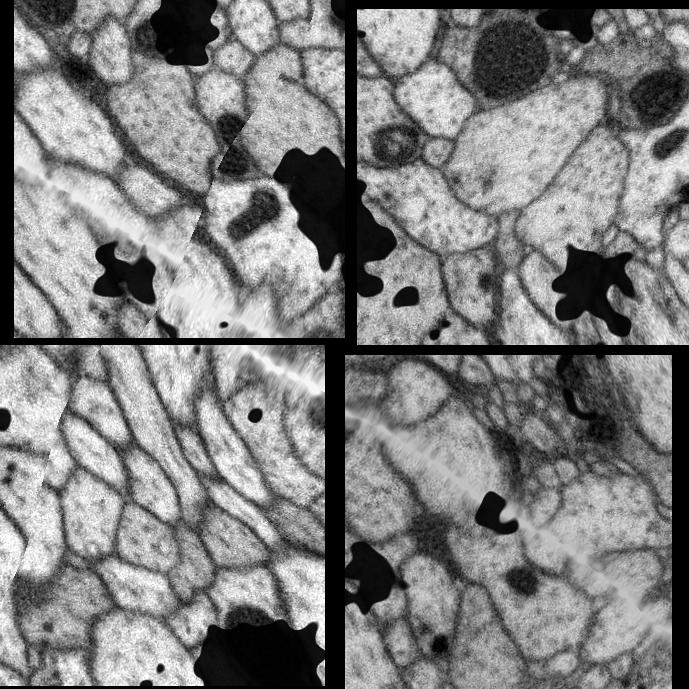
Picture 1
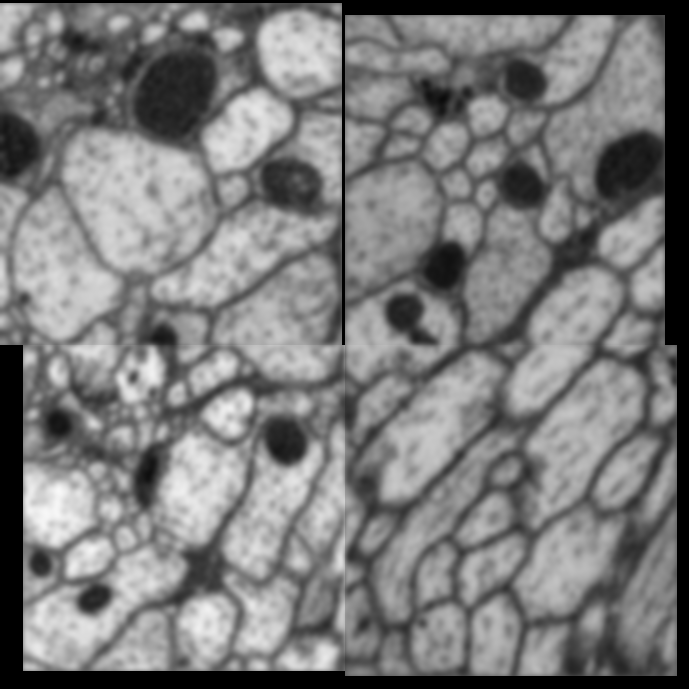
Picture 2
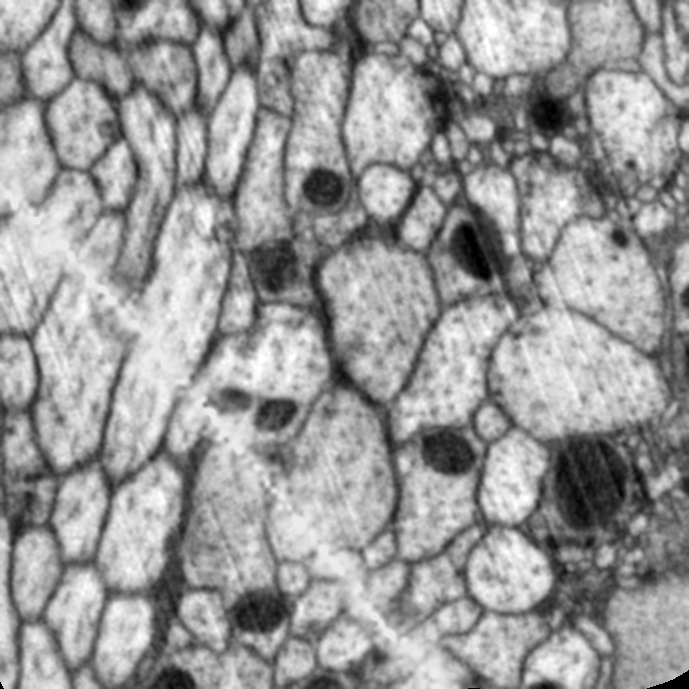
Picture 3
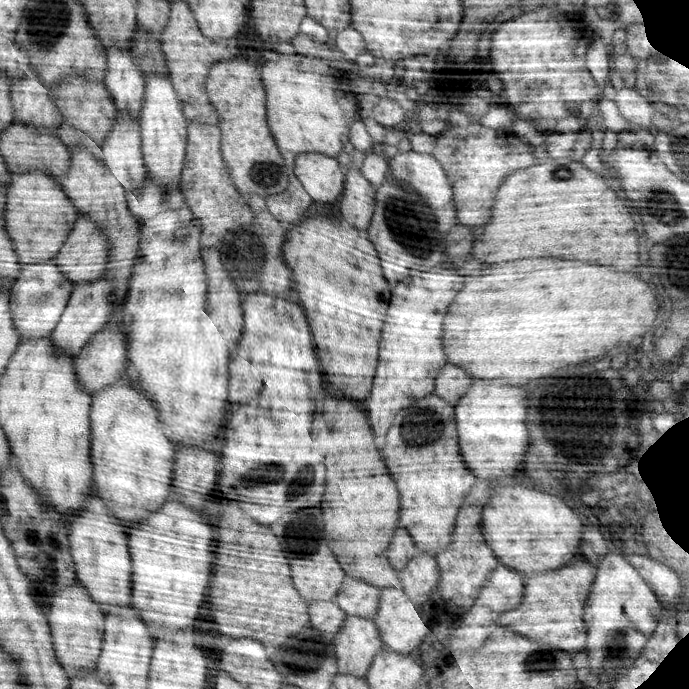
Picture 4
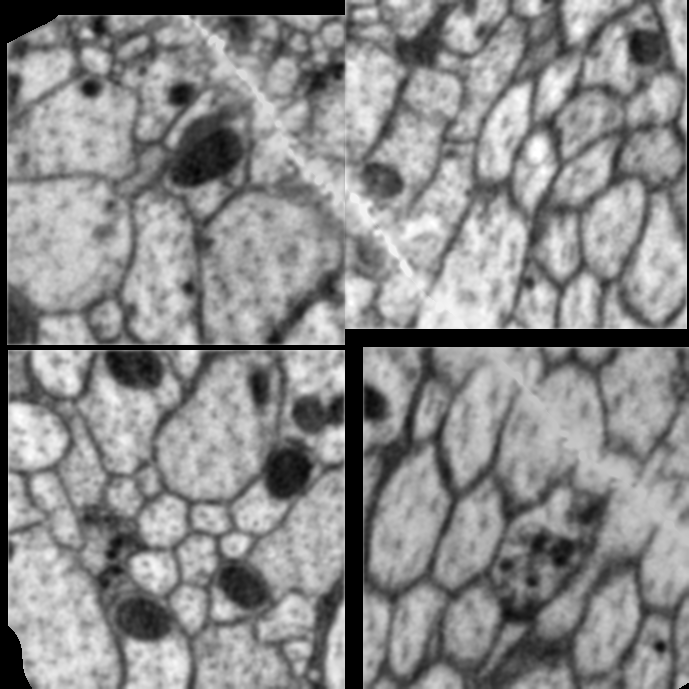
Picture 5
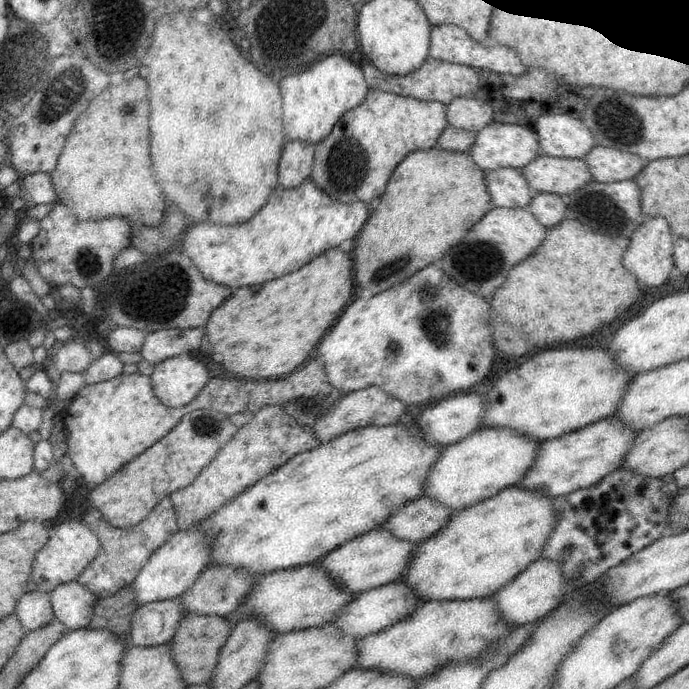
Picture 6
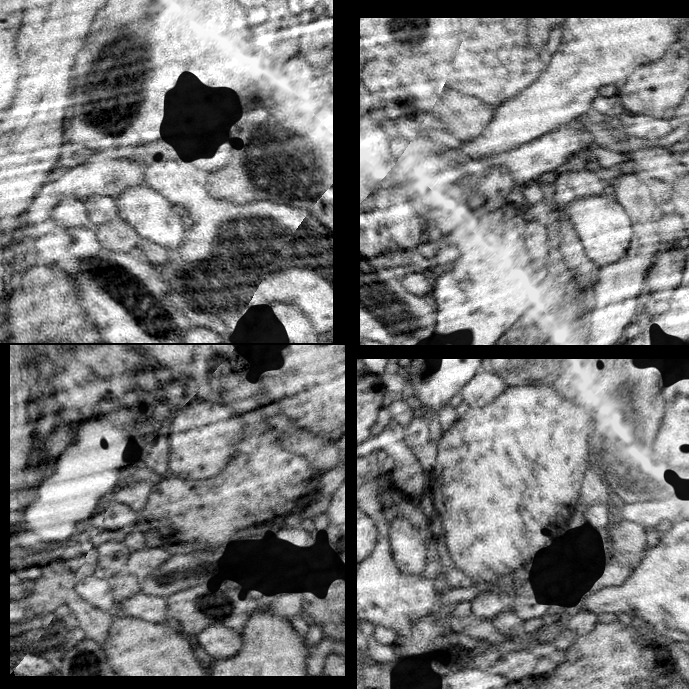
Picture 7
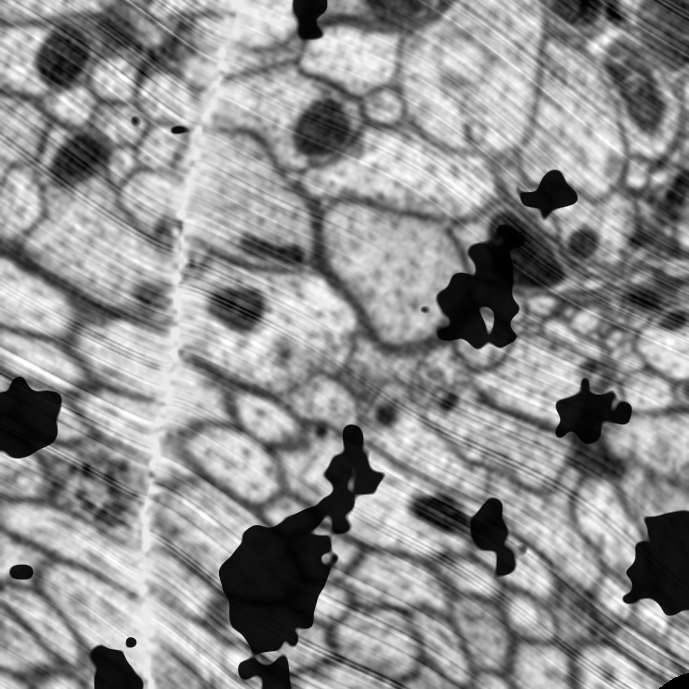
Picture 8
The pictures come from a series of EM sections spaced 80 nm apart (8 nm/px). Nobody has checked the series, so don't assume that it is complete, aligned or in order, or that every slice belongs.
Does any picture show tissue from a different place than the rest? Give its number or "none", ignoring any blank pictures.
7

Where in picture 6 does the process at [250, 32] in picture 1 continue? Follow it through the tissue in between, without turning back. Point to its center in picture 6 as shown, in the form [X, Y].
[502, 145]

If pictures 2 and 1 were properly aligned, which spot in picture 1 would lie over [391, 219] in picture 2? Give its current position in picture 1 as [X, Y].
[292, 133]

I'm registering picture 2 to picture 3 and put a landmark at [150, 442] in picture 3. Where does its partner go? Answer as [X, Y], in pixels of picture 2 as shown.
[531, 355]

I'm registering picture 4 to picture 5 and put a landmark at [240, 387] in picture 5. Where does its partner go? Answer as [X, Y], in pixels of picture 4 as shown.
[343, 432]

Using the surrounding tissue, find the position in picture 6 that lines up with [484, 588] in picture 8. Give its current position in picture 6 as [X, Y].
[182, 609]

